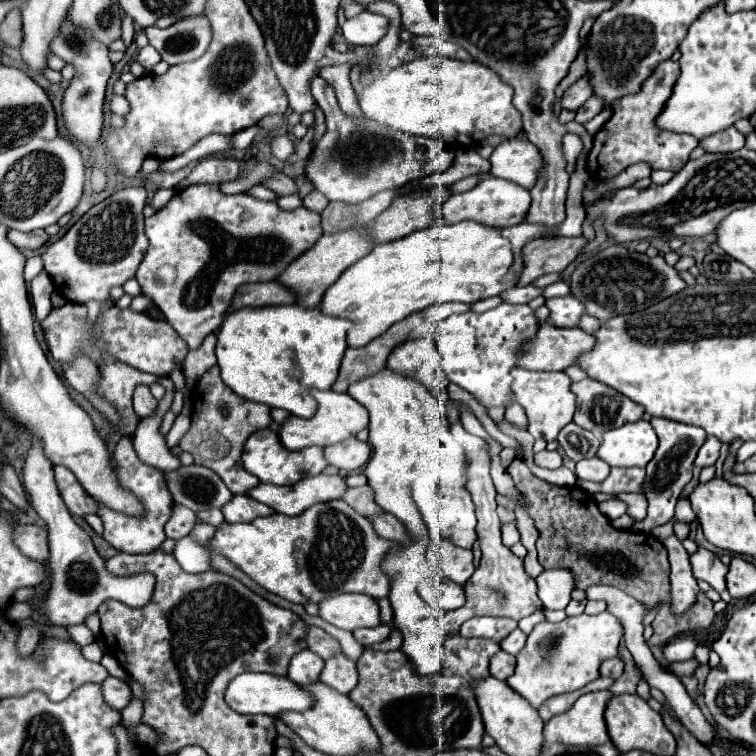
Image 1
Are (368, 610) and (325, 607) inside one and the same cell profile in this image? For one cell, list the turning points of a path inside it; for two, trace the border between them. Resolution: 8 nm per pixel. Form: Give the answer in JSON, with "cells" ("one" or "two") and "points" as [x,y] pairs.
{"cells":"one","points":[[346,608]]}

